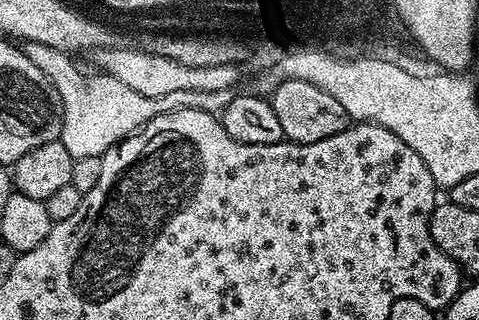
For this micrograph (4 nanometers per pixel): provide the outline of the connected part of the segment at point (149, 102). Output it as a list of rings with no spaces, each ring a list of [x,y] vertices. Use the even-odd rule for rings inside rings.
[[[38,40],[21,41],[19,48],[26,56],[26,60],[30,60],[30,64],[42,68],[42,76],[46,76],[50,80],[54,92],[58,92],[62,104],[62,128],[58,140],[62,144],[66,144],[66,152],[70,152],[70,156],[74,160],[82,156],[102,156],[111,146],[118,145],[123,138],[129,138],[150,120],[171,110],[205,110],[207,114],[219,115],[226,108],[226,104],[230,104],[230,100],[234,96],[232,90],[223,90],[222,92],[186,90],[170,92],[170,96],[142,96],[142,92],[134,92],[134,88],[129,88],[122,80],[103,72],[94,72],[90,78],[87,78],[82,71],[76,70],[76,62],[72,59],[75,57],[69,51],[50,48],[50,44],[38,44]]]

